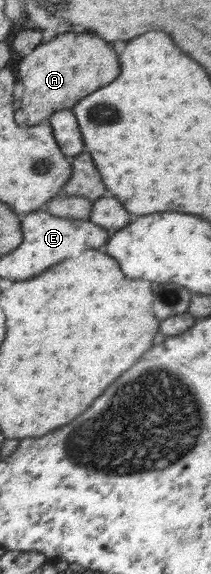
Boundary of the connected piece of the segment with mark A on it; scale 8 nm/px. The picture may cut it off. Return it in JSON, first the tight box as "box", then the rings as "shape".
{"box":[18,29,121,126],"shape":[[[76,29],[61,33],[47,43],[39,44],[29,56],[21,59],[18,68],[22,84],[21,88],[25,88],[25,90],[19,90],[18,93],[23,94],[25,92],[23,102],[21,102],[21,110],[27,114],[27,124],[29,126],[39,124],[41,120],[48,120],[55,112],[71,109],[81,98],[85,98],[85,96],[95,92],[105,84],[111,84],[121,72],[121,64],[119,64],[117,54],[113,52],[109,42],[105,42],[103,38],[93,36],[89,32]]]}

